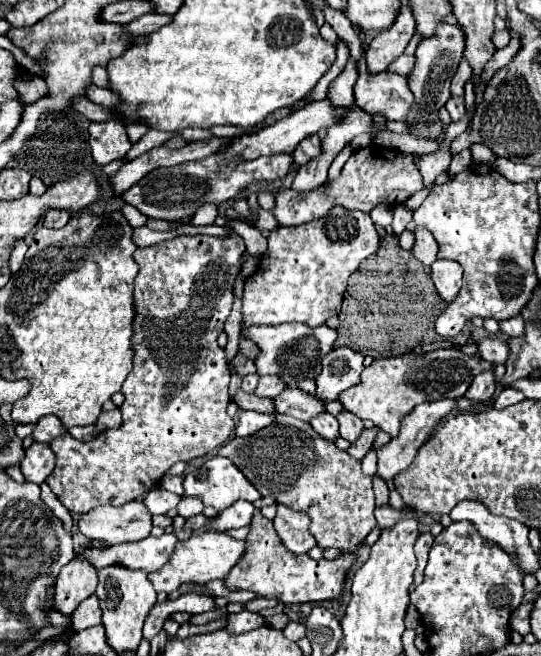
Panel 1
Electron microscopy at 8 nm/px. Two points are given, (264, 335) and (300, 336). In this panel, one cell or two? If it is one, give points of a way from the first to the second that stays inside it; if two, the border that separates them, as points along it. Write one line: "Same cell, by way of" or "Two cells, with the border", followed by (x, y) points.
Same cell, by way of (282, 333)

